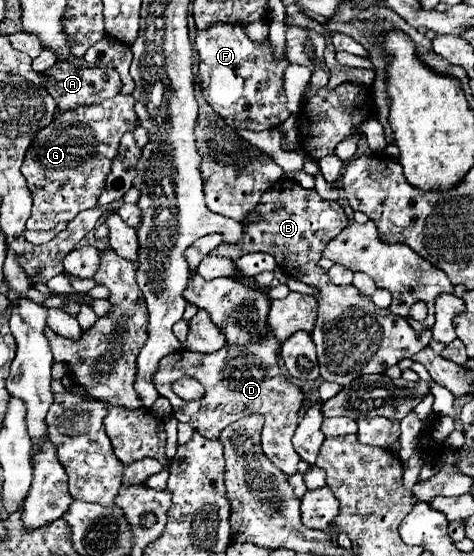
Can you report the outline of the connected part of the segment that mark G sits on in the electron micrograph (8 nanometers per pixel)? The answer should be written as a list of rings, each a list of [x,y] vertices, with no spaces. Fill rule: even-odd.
[[[116,95],[98,105],[76,107],[56,115],[56,119],[36,133],[22,163],[22,175],[32,191],[34,207],[26,229],[50,231],[60,221],[72,221],[80,211],[96,207],[102,181],[110,173],[110,161],[118,151],[122,133],[138,121],[132,95]]]

